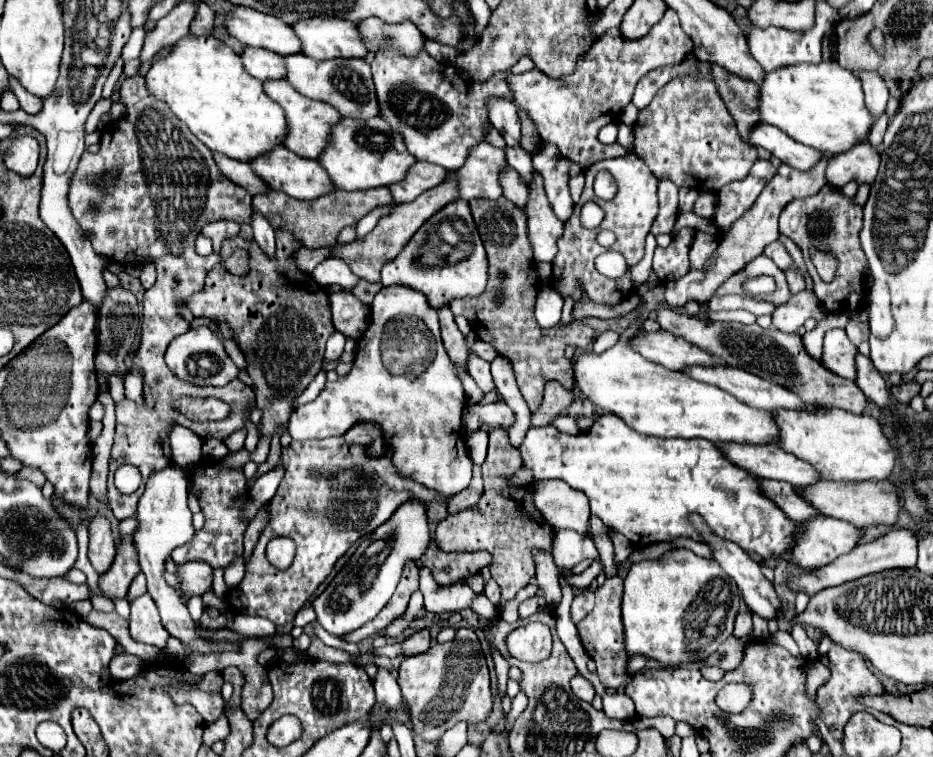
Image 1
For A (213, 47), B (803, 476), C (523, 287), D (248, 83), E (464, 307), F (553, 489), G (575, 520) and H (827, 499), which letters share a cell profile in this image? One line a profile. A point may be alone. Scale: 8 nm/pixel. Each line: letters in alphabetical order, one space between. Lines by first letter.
A D
B
C E
F G
H

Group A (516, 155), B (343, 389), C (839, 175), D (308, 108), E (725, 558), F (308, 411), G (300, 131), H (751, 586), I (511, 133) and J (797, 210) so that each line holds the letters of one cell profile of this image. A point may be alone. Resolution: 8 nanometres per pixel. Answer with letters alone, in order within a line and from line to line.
A
B F
C
D G
E H
I
J

